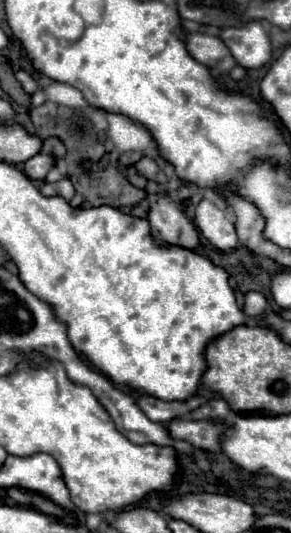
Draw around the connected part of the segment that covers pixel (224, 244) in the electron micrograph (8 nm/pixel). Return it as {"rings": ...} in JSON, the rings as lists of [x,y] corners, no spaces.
{"rings":[[[204,198],[196,206],[194,222],[196,222],[198,230],[202,232],[202,236],[208,238],[216,248],[232,250],[236,246],[236,242],[238,242],[236,228],[230,222],[228,214],[222,210],[222,206]]]}

